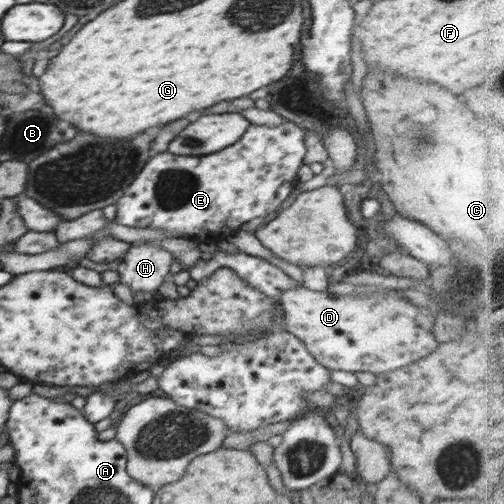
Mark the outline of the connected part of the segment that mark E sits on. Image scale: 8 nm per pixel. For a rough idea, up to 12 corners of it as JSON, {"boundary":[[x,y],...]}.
{"boundary":[[256,126],[204,156],[151,156],[120,225],[211,242],[270,219],[304,130]]}

